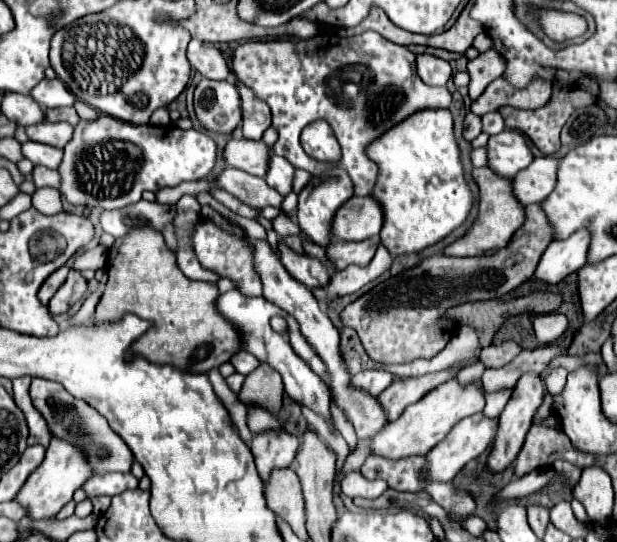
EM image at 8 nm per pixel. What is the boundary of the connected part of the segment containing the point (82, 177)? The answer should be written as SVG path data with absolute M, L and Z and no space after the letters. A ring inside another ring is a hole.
M101 115L93 121L79 121L75 127L75 135L65 147L65 157L59 167L63 177L61 195L71 205L121 209L137 203L143 191L157 193L163 187L205 177L213 169L215 157L215 141L205 131L183 131L175 125L131 125Z

